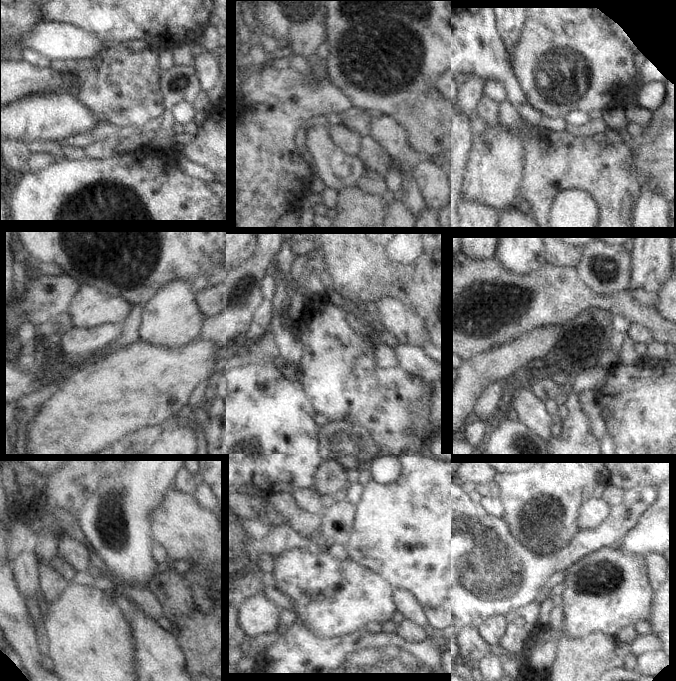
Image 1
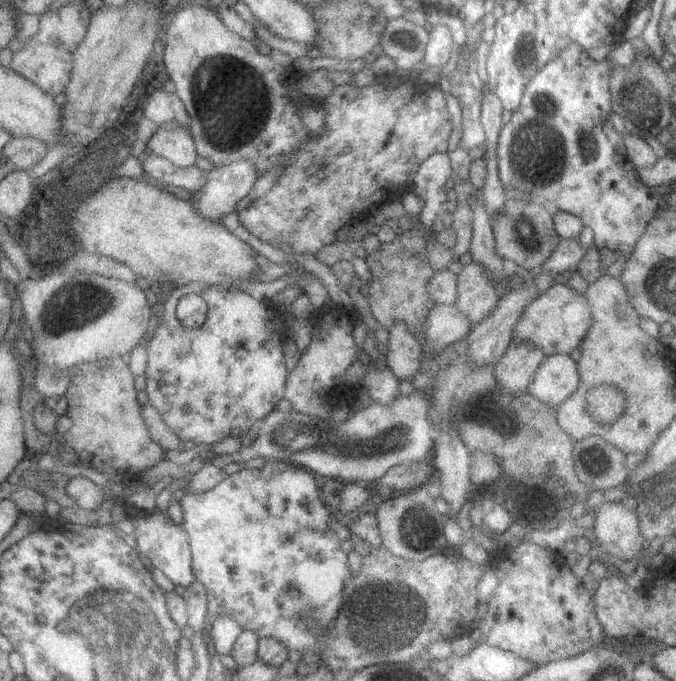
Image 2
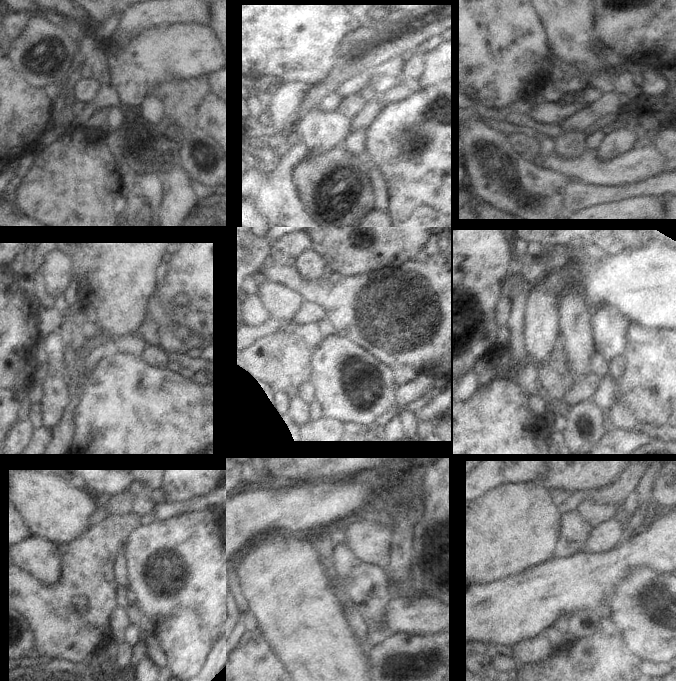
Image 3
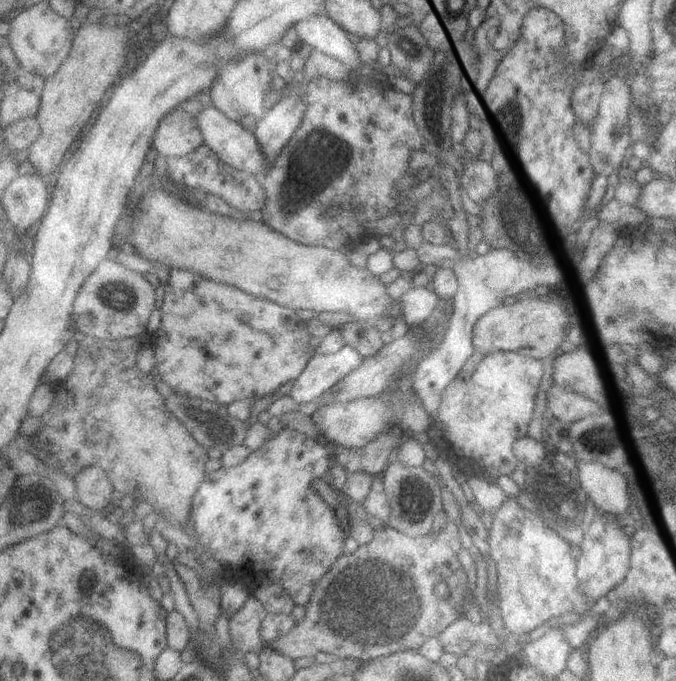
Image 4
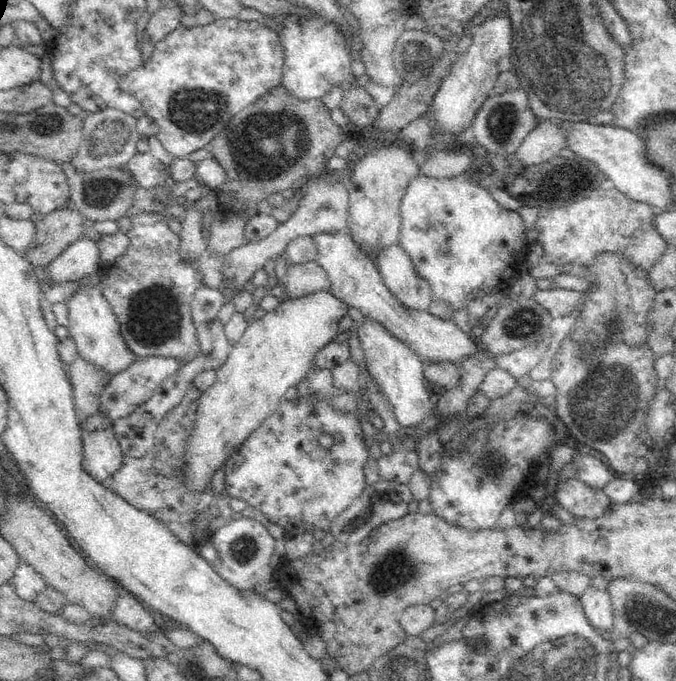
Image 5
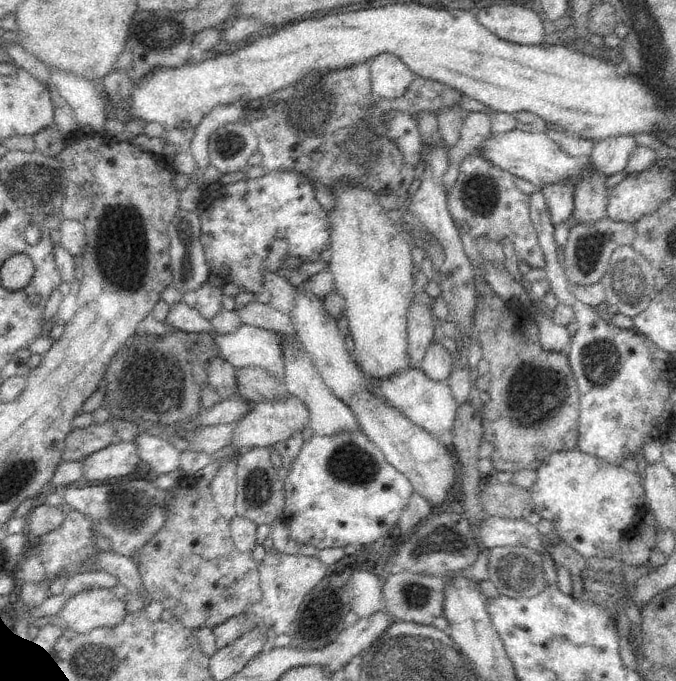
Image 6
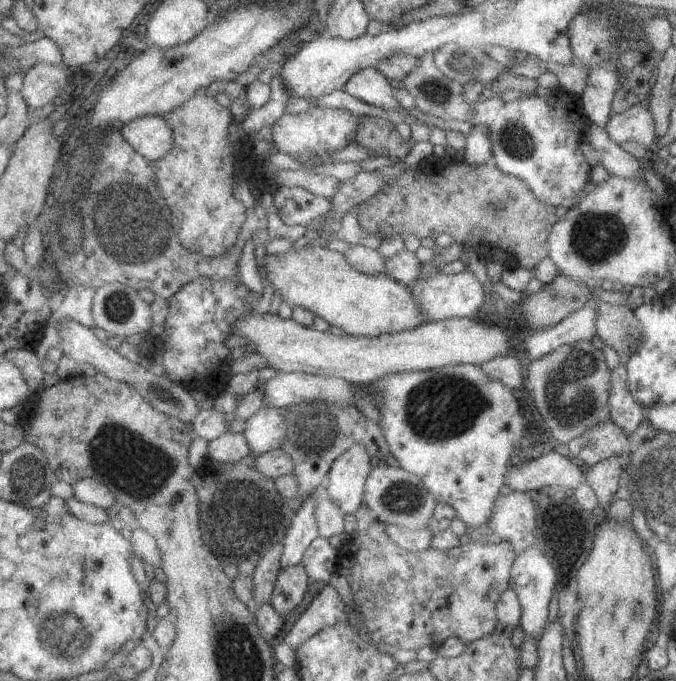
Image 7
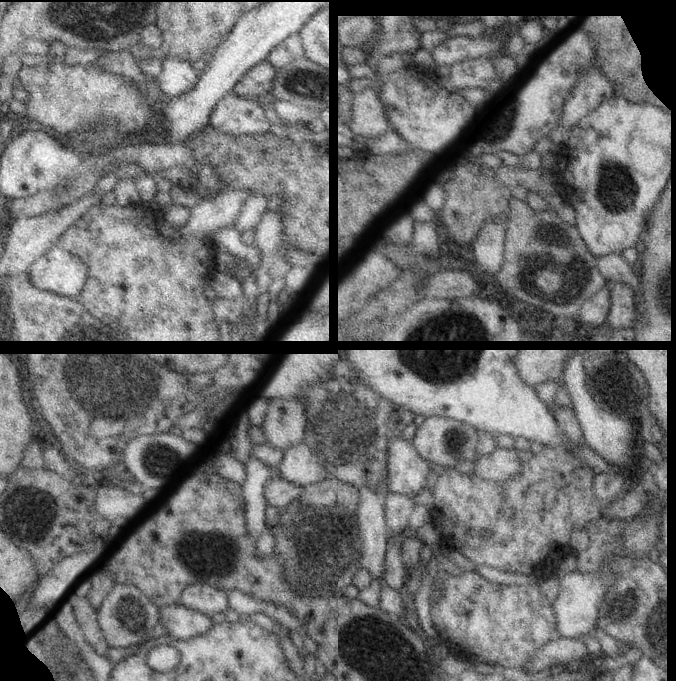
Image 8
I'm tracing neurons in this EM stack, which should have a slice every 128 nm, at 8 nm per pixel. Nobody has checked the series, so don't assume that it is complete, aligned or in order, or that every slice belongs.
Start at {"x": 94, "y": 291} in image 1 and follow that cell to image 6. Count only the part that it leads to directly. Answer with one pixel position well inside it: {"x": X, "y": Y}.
{"x": 392, "y": 80}

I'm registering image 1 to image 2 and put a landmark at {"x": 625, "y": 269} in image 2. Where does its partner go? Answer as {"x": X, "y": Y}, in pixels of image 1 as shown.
{"x": 511, "y": 97}

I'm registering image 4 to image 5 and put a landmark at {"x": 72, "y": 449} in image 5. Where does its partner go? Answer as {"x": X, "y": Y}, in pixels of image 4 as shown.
{"x": 168, "y": 101}

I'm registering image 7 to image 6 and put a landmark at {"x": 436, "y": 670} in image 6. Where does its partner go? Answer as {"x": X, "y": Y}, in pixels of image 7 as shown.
{"x": 672, "y": 463}

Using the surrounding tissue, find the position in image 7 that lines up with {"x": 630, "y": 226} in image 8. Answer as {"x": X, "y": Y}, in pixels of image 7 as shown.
{"x": 663, "y": 396}

